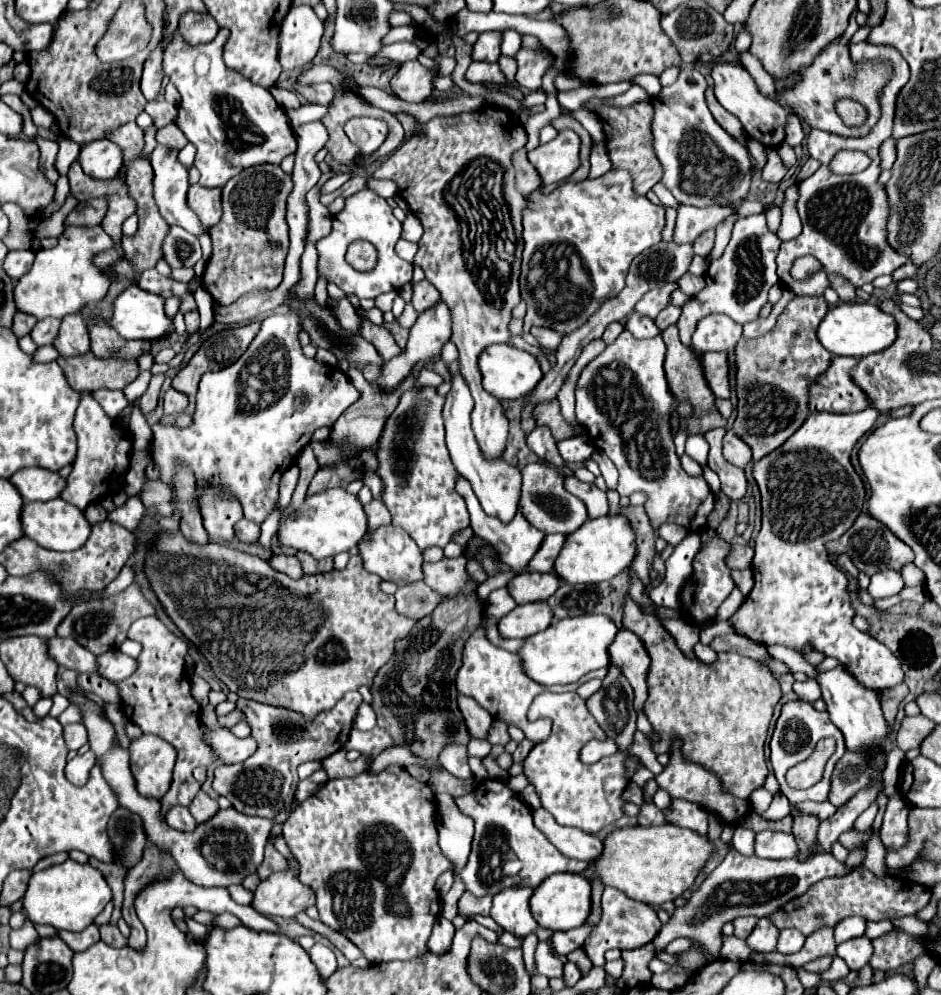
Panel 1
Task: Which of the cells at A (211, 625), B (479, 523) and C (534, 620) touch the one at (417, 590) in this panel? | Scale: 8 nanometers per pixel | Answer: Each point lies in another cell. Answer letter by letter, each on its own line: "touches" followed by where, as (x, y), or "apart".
A: touches (400, 613)
B: apart
C: apart

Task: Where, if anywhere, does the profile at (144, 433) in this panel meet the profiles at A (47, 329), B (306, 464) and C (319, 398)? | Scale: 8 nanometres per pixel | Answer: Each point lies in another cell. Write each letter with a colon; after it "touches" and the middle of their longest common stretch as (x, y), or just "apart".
A: apart
B: apart
C: touches (151, 438)

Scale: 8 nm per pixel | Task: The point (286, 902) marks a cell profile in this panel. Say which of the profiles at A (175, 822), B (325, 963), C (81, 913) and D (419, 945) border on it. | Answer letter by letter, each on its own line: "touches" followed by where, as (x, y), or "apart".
A: apart
B: apart
C: apart
D: touches (309, 887)

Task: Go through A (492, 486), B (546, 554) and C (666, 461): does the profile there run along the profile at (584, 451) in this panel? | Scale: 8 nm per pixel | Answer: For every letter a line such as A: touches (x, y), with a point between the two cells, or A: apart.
A: apart
B: apart
C: touches (591, 439)

